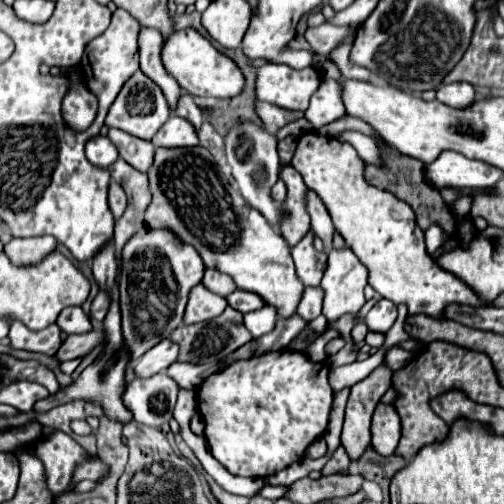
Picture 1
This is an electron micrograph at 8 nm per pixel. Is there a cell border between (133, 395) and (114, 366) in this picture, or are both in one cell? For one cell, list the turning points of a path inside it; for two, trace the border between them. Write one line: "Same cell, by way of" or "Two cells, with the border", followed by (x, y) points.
Two cells, with the border (127, 386), (125, 387), (125, 389), (123, 389), (122, 402), (124, 403), (124, 406), (126, 406), (127, 411), (131, 412), (133, 419)

